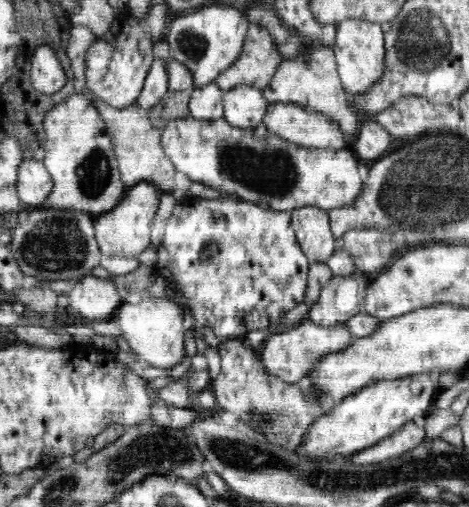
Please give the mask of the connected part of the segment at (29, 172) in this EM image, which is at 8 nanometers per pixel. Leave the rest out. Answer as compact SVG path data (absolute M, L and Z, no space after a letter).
M24 158L17 173L17 194L29 206L42 206L51 194L53 181L44 162Z

